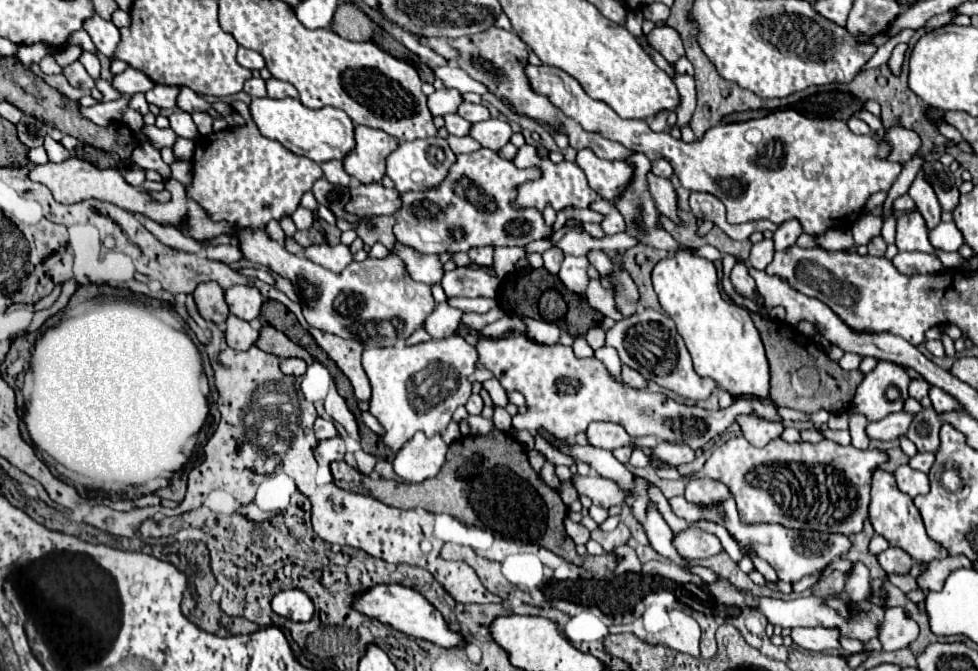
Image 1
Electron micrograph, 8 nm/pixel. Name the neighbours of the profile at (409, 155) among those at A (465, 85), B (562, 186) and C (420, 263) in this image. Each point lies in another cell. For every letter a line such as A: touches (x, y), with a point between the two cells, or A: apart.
A: apart
B: apart
C: apart

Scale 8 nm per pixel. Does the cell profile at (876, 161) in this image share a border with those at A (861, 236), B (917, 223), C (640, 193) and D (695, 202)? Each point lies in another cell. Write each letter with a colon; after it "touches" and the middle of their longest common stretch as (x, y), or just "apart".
A: touches (855, 220)
B: apart
C: touches (644, 153)
D: touches (708, 193)

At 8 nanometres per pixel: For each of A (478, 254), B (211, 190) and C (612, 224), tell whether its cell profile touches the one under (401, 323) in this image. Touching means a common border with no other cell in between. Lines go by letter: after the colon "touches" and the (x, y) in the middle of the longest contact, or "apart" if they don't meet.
A: apart
B: touches (244, 230)
C: apart

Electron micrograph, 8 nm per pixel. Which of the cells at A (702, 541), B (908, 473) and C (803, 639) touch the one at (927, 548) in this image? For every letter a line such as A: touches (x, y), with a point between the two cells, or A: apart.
A: apart
B: touches (900, 489)
C: apart

